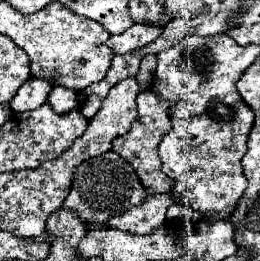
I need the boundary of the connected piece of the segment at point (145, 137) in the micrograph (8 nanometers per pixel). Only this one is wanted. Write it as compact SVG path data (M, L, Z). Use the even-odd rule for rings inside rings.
M141 92L137 96L137 108L139 108L137 120L133 122L133 126L127 134L113 140L113 150L119 156L123 156L135 168L143 186L153 188L153 192L169 192L171 186L173 186L173 180L161 172L161 158L159 158L159 152L157 152L161 136L171 128L167 104L161 102L153 92Z

